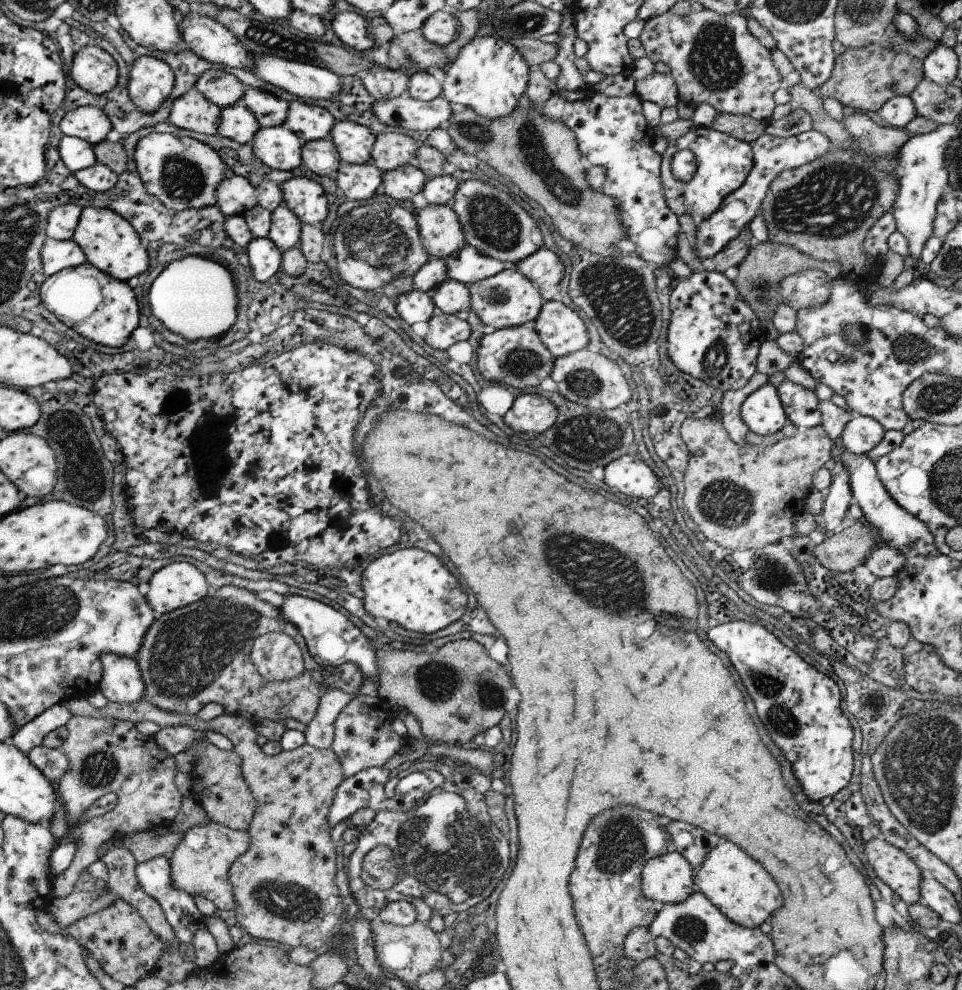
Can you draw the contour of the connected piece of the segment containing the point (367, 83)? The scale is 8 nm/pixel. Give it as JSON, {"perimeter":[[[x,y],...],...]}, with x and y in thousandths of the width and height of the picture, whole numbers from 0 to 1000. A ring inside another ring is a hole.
{"perimeter":[[[390,69],[373,77],[383,94],[391,101],[407,101],[423,95],[426,77],[415,71]]]}

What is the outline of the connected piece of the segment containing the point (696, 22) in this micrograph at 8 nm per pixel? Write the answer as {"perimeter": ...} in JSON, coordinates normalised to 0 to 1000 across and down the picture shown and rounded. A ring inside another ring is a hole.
{"perimeter":[[[739,9],[703,15],[698,11],[679,17],[670,22],[664,37],[672,56],[678,63],[692,64],[704,87],[706,101],[721,108],[738,105],[746,114],[777,116],[799,123],[807,109],[805,95],[815,86],[809,71],[805,68],[801,51],[797,51],[778,30],[777,14],[761,12],[751,15]]]}

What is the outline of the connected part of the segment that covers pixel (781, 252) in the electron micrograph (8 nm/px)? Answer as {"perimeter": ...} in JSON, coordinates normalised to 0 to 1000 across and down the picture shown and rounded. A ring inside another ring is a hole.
{"perimeter":[[[801,243],[784,246],[781,255],[775,259],[775,263],[767,271],[768,277],[762,287],[789,323],[801,322],[809,309],[813,307],[810,286],[816,280],[841,272],[851,272],[864,282],[870,282],[876,276],[876,271],[871,265],[850,264],[836,258],[823,248]]]}

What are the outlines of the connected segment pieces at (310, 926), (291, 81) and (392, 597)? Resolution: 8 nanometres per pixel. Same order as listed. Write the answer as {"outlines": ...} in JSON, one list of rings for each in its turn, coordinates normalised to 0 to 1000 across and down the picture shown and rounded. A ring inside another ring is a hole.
{"outlines":[[[[74,705],[65,709],[76,723],[134,728],[139,732],[157,728],[168,734],[176,732],[198,732],[203,736],[219,736],[231,740],[244,754],[243,759],[252,766],[253,786],[258,797],[267,809],[264,827],[259,833],[261,854],[258,860],[240,877],[239,889],[243,895],[246,934],[254,937],[266,948],[290,951],[299,957],[321,957],[333,965],[338,960],[351,961],[360,948],[353,943],[353,932],[359,919],[358,907],[348,893],[349,859],[343,848],[340,825],[347,814],[351,797],[357,793],[356,770],[344,757],[328,757],[317,751],[306,759],[292,759],[280,764],[268,754],[265,739],[266,731],[254,724],[231,722],[220,728],[212,729],[204,723],[175,720],[159,713],[154,707],[146,706],[139,710],[113,709],[105,716],[96,714],[90,706]]],[[[264,54],[264,73],[270,77],[274,83],[292,89],[296,93],[312,99],[322,99],[322,101],[343,101],[345,97],[351,97],[356,93],[356,84],[358,79],[350,77],[339,69],[332,69],[321,64],[312,64],[311,62],[295,61],[287,57],[277,57],[277,55]]],[[[433,553],[420,554],[389,566],[376,580],[379,618],[397,629],[412,628],[437,640],[460,636],[476,627],[484,617],[484,598],[448,559]]]]}

